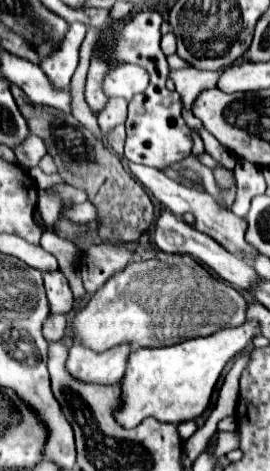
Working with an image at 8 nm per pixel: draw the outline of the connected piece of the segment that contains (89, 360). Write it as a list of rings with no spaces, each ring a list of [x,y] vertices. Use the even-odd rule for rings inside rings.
[[[74,342],[68,356],[68,372],[84,382],[108,384],[108,380],[122,380],[131,352],[129,344],[115,346],[106,352],[92,352],[84,344]]]

